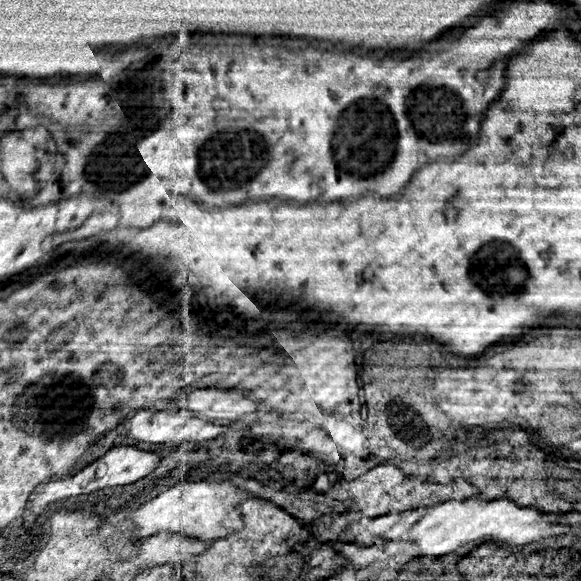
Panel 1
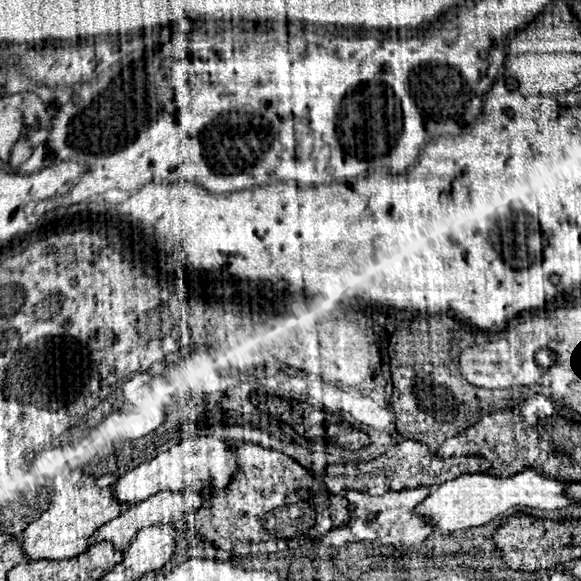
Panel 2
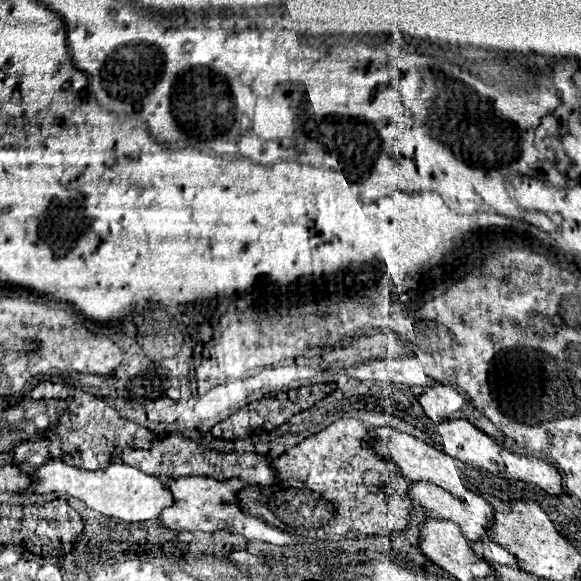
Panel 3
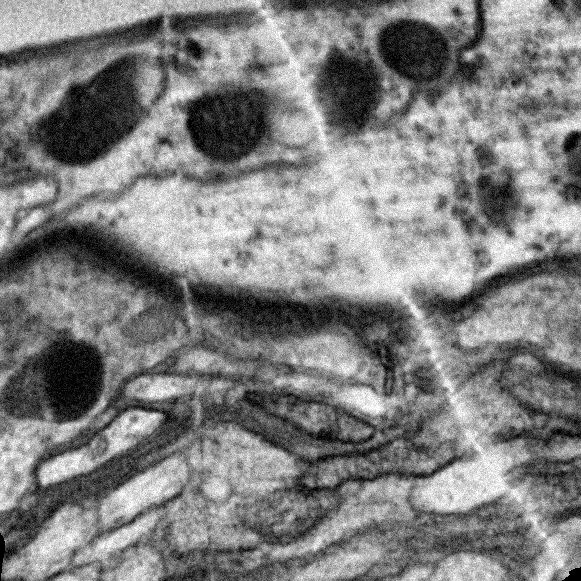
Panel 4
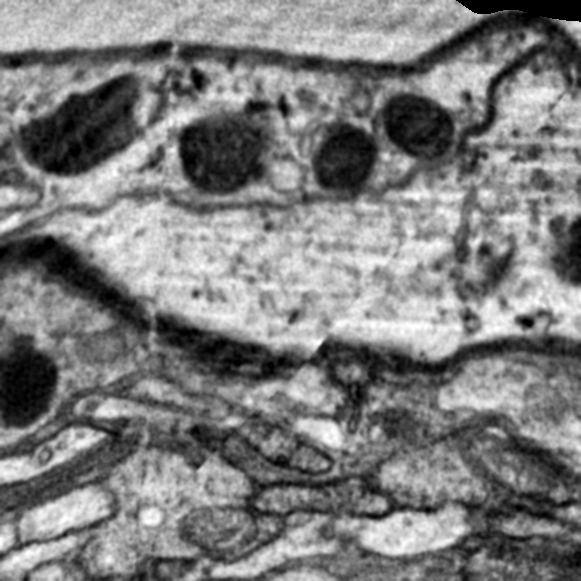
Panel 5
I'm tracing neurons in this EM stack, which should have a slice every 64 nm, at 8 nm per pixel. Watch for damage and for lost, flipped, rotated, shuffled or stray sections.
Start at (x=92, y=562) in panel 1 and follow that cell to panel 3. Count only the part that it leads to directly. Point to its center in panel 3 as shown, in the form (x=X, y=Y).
(x=527, y=533)

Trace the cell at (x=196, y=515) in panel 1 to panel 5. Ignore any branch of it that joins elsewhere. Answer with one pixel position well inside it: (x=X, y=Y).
(x=78, y=508)

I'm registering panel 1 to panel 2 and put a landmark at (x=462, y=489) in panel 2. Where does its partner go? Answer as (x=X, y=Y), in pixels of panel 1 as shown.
(x=434, y=516)

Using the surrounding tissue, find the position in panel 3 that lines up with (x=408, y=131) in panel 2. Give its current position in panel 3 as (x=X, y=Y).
(x=161, y=113)

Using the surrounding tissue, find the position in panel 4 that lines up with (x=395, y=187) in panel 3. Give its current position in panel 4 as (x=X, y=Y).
(x=179, y=171)

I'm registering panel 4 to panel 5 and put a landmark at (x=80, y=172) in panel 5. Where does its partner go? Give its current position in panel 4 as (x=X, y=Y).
(x=92, y=159)

